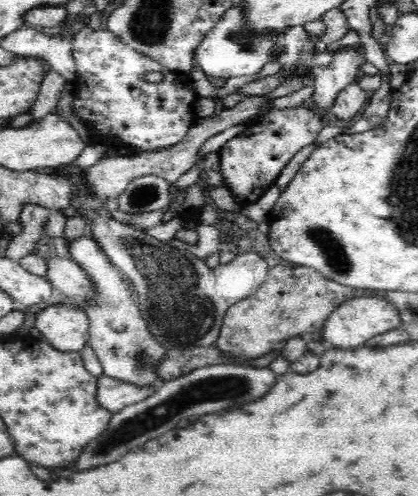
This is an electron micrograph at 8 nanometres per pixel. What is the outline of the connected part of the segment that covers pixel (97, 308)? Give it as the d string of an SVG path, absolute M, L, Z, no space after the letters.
M90 231L73 239L68 239L69 253L89 274L93 284L93 297L89 301L76 304L89 318L89 342L98 356L103 375L128 382L138 388L150 388L162 383L156 375L156 366L165 360L167 350L160 341L150 335L148 323L142 319L137 301L132 299L134 288L120 277L120 271L110 263L102 247L96 244Z

